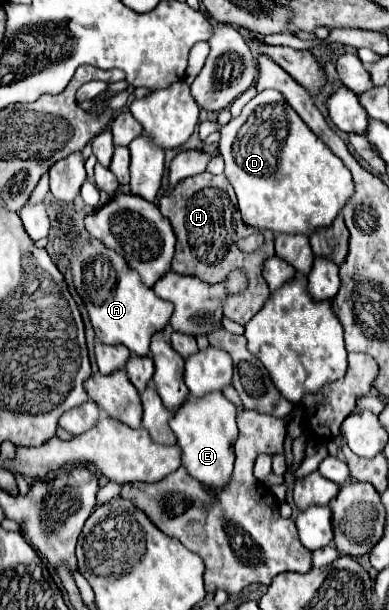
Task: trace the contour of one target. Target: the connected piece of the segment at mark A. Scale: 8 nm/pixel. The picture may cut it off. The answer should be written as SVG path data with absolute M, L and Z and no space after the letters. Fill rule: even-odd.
M91 239L89 245L85 245L71 261L71 273L79 295L85 299L85 307L89 311L97 339L107 345L121 343L129 347L133 355L149 355L151 337L169 325L173 305L143 285L139 273L125 265L121 255L105 249L105 245L97 239Z

